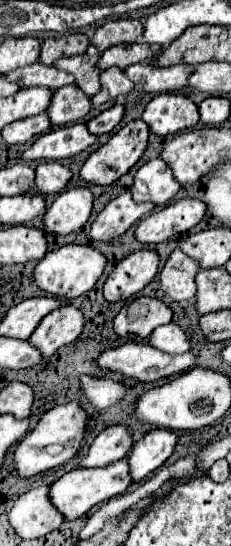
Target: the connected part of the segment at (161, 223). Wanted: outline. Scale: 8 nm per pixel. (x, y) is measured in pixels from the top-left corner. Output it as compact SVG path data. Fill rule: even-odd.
M189 197L179 199L145 217L139 223L135 237L141 243L149 243L149 245L163 243L169 237L177 233L185 233L191 227L195 227L205 217L205 211L207 205L199 199L189 199Z

